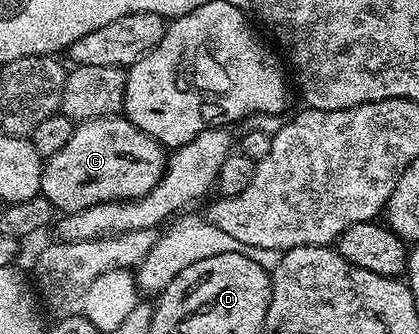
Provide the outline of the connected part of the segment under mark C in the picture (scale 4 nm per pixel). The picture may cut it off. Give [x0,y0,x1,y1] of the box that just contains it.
[42,115,167,214]

